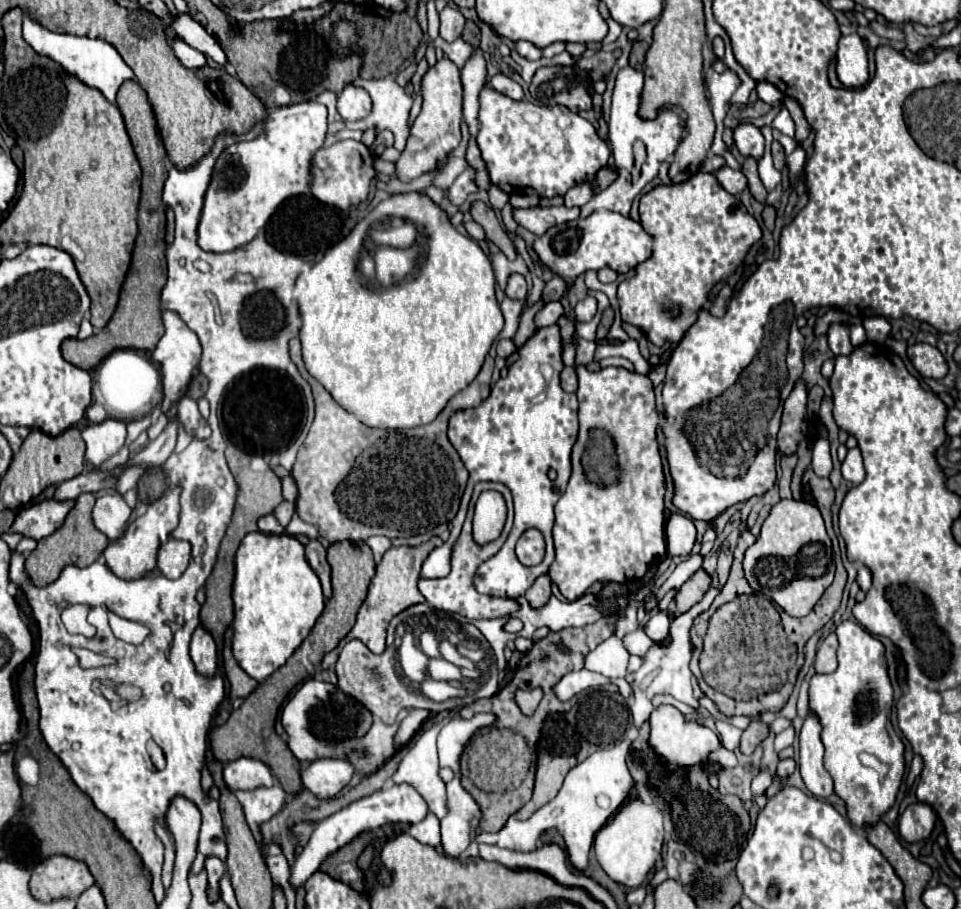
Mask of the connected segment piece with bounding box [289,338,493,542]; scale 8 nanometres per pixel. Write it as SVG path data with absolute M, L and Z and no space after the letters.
M297 338L289 342L289 350L315 396L315 420L291 470L299 488L297 514L305 522L317 524L319 534L329 542L359 542L377 534L415 536L451 522L459 510L469 472L447 440L447 422L453 412L473 408L489 396L493 358L485 358L477 378L455 394L431 424L409 430L371 430L339 406L307 372Z

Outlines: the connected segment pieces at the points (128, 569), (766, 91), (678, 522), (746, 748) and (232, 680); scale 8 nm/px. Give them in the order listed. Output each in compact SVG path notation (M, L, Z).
M167 488L159 500L149 504L143 516L135 518L127 526L125 534L117 544L111 542L105 548L103 556L105 556L107 568L121 580L135 580L157 570L157 550L163 544L163 540L169 538L169 532L173 532L177 522L179 522L179 488Z
M759 82L757 84L757 96L767 102L767 104L773 104L773 102L781 102L783 100L783 94L769 82Z
M669 518L667 520L667 550L671 556L687 556L695 544L695 526L691 518Z
M753 720L749 724L749 728L741 736L741 746L739 746L741 752L743 754L751 754L767 736L769 736L769 726L763 724L761 720Z
M223 648L223 668L225 668L225 676L229 680L229 688L231 688L231 698L247 698L257 682L251 676L245 676L245 672L241 672L241 666L233 660L231 648Z

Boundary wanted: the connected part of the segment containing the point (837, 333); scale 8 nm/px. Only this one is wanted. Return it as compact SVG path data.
M831 324L827 338L829 338L829 348L833 350L835 356L849 354L853 350L853 346L849 342L849 328L845 324Z

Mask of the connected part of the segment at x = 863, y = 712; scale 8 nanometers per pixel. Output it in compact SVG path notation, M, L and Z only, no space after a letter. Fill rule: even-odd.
M853 620L841 622L835 632L839 638L839 668L831 674L815 674L811 678L809 706L823 724L821 740L825 744L825 770L835 782L835 794L847 806L847 820L855 828L865 830L867 826L877 824L895 802L905 770L905 748L893 748L887 734L887 722L893 710L893 688L887 674L885 646ZM859 752L869 752L891 766L883 782L877 780L873 768L861 764Z

